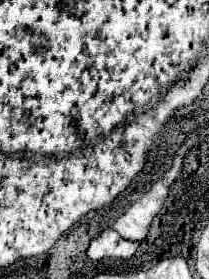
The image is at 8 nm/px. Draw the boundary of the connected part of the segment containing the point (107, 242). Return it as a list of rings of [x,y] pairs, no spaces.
[[[104,230],[98,238],[94,238],[88,246],[88,256],[92,260],[102,258],[130,258],[138,250],[140,242],[124,240],[116,234],[116,230]]]

